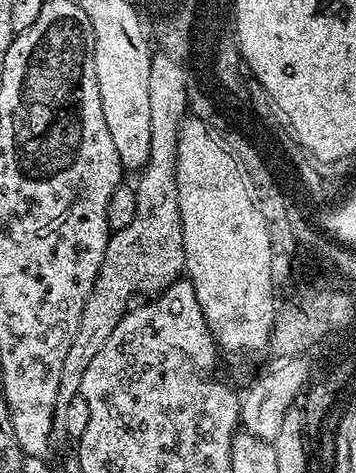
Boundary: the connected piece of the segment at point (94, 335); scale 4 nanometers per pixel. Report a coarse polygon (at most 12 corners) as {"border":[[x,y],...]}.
{"border":[[150,62],[150,154],[58,377],[57,417],[137,298],[185,275],[185,65]]}

